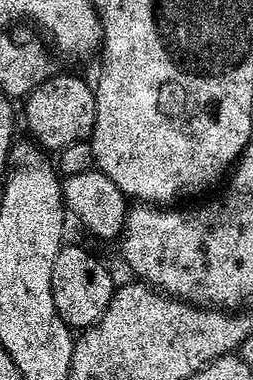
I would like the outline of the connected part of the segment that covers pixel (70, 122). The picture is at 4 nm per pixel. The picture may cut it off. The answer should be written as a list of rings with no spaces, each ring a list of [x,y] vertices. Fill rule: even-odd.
[[[62,75],[59,79],[47,78],[45,83],[29,95],[24,106],[26,123],[35,135],[33,138],[37,146],[47,152],[60,153],[68,145],[87,142],[94,134],[98,120],[98,96],[91,84],[89,87],[84,80],[74,75]]]

